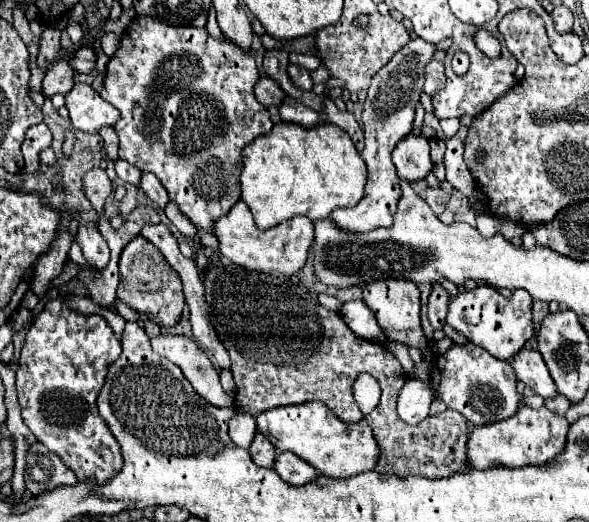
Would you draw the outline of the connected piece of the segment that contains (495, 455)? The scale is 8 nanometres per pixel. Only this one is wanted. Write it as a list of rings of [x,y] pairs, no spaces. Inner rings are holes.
[[[522,406],[522,410],[508,420],[488,424],[488,426],[478,426],[472,430],[466,442],[468,466],[476,470],[488,470],[496,466],[520,468],[528,464],[546,464],[548,460],[552,460],[564,450],[568,426],[570,424],[566,418],[548,412],[546,408],[532,410],[528,406]]]

